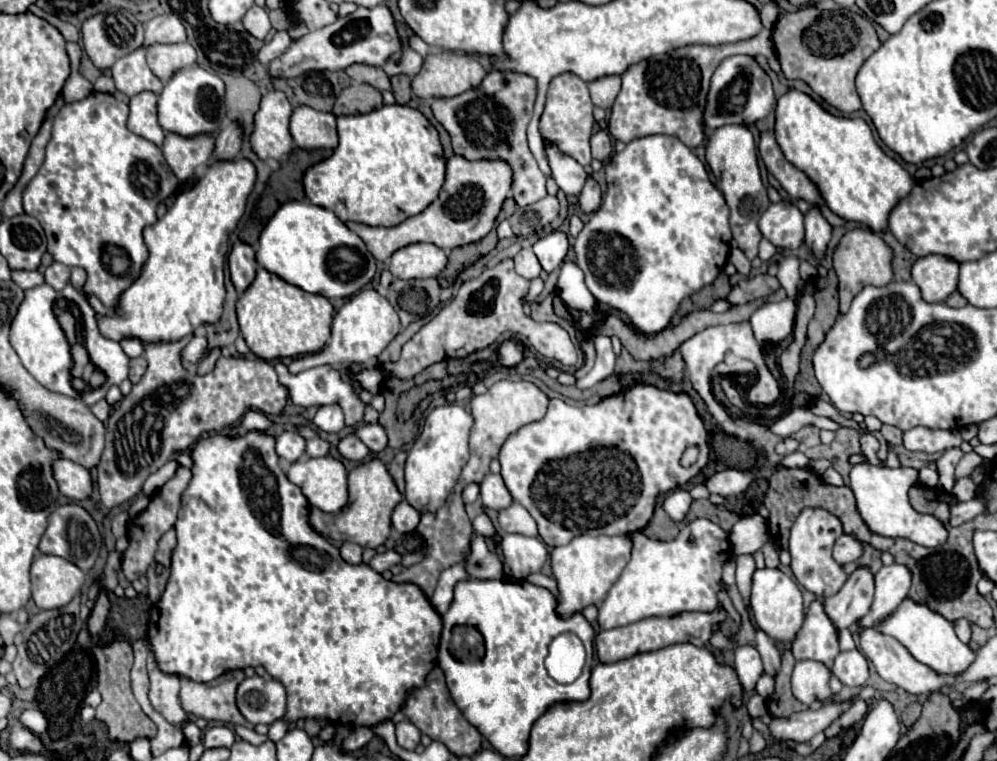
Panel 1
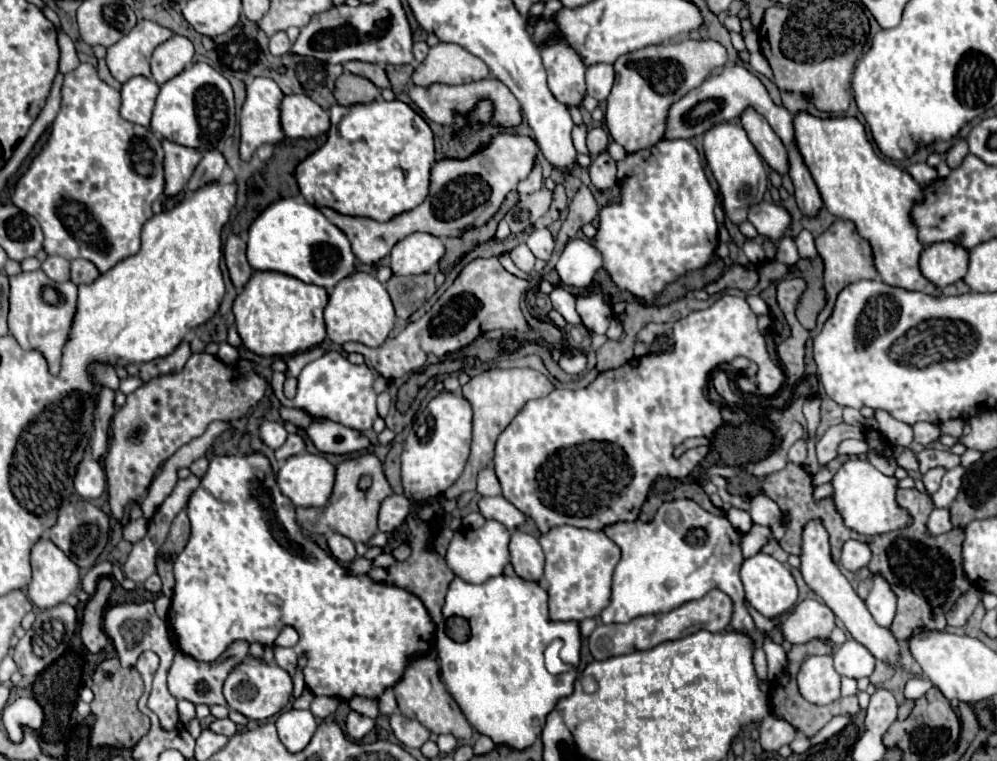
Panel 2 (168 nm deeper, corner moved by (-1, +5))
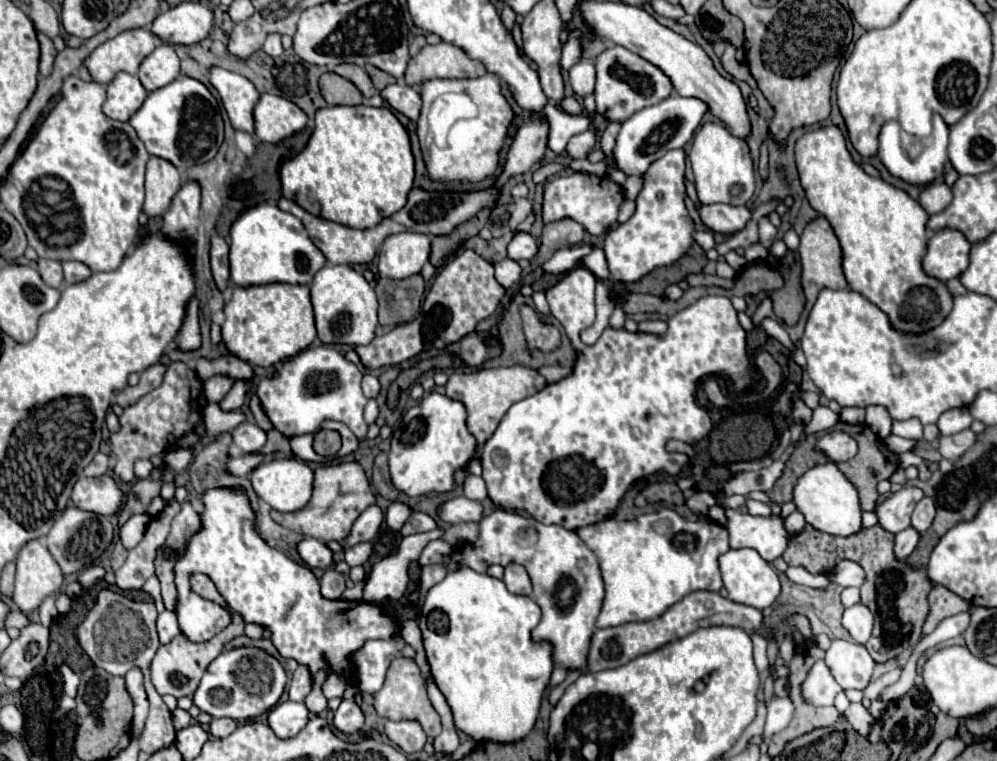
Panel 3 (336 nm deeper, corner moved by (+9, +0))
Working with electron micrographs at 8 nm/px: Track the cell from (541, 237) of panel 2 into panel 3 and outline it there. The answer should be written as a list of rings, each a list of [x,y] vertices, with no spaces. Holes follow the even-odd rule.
[[[517,233],[513,237],[513,241],[509,243],[507,247],[507,255],[515,261],[521,261],[521,259],[533,259],[537,255],[537,241],[529,235],[529,233]]]

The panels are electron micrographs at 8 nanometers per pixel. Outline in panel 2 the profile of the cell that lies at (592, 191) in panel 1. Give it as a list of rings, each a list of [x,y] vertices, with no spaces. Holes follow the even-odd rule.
[[[581,186],[579,192],[575,194],[573,202],[569,204],[569,214],[567,220],[561,224],[559,236],[555,240],[555,254],[559,254],[565,244],[577,234],[577,230],[581,230],[583,224],[589,224],[597,218],[597,202],[593,192],[587,186]]]

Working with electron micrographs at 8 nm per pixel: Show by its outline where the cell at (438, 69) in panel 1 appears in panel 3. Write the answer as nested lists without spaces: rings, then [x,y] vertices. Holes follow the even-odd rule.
[[[451,43],[425,45],[417,53],[405,71],[405,83],[409,87],[421,85],[429,79],[473,79],[485,75],[485,67],[479,61],[469,59],[459,47]]]

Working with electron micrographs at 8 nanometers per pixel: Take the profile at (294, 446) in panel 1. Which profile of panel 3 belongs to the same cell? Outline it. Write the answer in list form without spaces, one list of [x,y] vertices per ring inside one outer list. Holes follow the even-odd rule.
[[[241,423],[233,429],[233,443],[245,453],[259,451],[267,443],[267,433],[255,423]]]

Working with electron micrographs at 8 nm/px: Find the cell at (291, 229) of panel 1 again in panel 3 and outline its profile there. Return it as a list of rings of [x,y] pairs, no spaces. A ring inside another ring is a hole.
[[[263,203],[245,211],[231,225],[231,281],[241,287],[265,283],[309,285],[319,269],[325,267],[325,255],[305,233],[305,225],[277,205]]]

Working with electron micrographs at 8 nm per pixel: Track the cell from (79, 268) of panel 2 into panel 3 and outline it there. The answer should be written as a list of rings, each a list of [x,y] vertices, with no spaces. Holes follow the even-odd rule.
[[[63,261],[63,273],[65,273],[65,283],[73,285],[85,281],[91,275],[91,269],[79,261]]]

